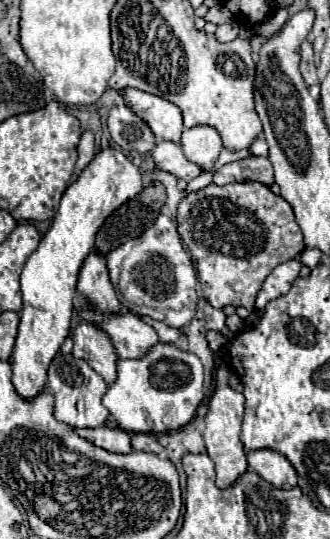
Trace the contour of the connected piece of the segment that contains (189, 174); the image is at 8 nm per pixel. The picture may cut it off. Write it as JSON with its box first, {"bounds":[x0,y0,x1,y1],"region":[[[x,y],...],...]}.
{"bounds":[152,142,202,182],"region":[[[174,142],[156,144],[156,148],[152,150],[152,160],[154,160],[156,168],[166,170],[166,172],[170,172],[186,182],[190,182],[192,178],[202,174],[200,166],[196,166],[194,162],[188,162],[188,158],[184,158],[182,148]]]}

